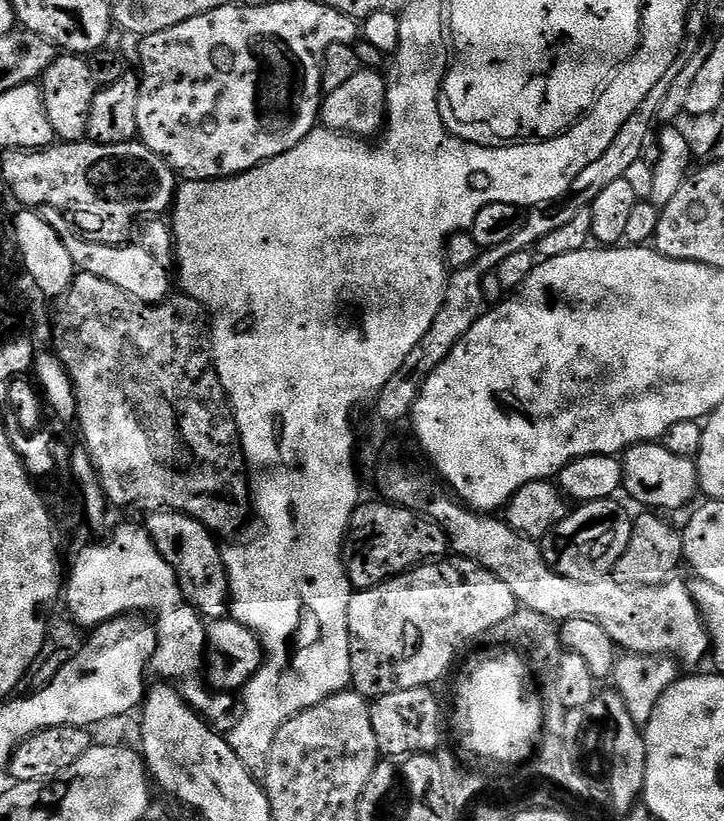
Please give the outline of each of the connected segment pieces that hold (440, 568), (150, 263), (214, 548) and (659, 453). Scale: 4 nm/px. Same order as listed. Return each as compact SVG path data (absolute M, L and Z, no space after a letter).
M441 558L435 562L421 564L419 568L411 568L408 572L403 572L400 576L390 578L373 588L362 588L353 591L348 607L348 629L350 630L350 674L352 675L351 687L365 698L375 698L394 694L394 690L414 690L415 688L427 688L436 686L436 683L447 674L452 668L452 663L456 660L456 651L463 644L471 642L475 636L483 637L490 630L490 626L498 626L505 618L510 618L510 614L518 611L518 605L514 598L514 593L510 591L510 586L502 582L490 570L486 570L482 565L475 564L473 560L463 558Z
M41 208L39 213L50 226L50 230L54 230L58 238L62 238L62 246L66 246L70 258L74 258L77 270L94 274L94 278L102 278L102 282L110 282L110 286L118 286L118 290L126 290L126 294L138 298L138 302L160 304L169 299L169 265L158 262L158 258L154 258L154 254L150 254L150 250L146 250L143 243L104 244L101 240L81 234L77 225L57 208Z
M152 510L146 521L150 538L156 548L170 562L176 575L184 600L196 609L205 621L225 619L229 615L230 593L228 591L228 571L224 565L221 545L216 545L217 537L202 522L190 518L184 512Z
M663 443L636 444L623 453L624 466L623 491L629 492L634 499L648 510L659 510L661 513L676 512L684 508L700 492L700 479L695 460L678 458L678 454L670 454Z

